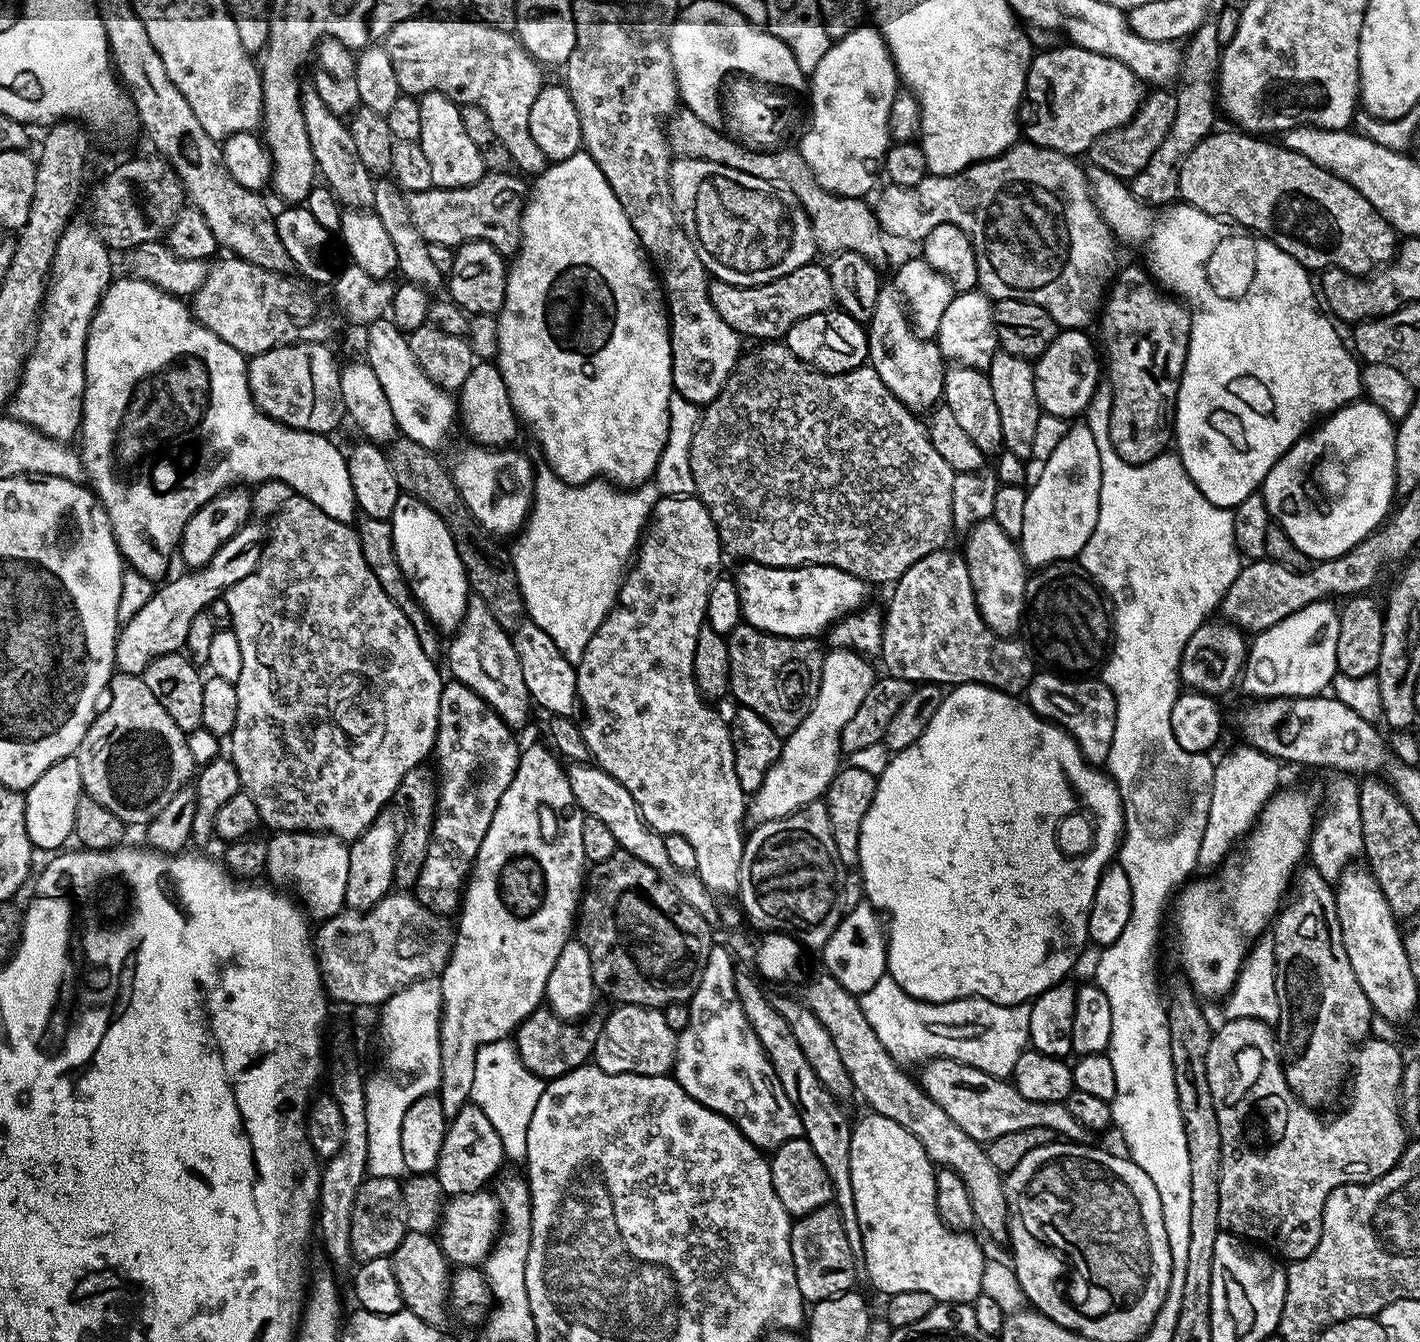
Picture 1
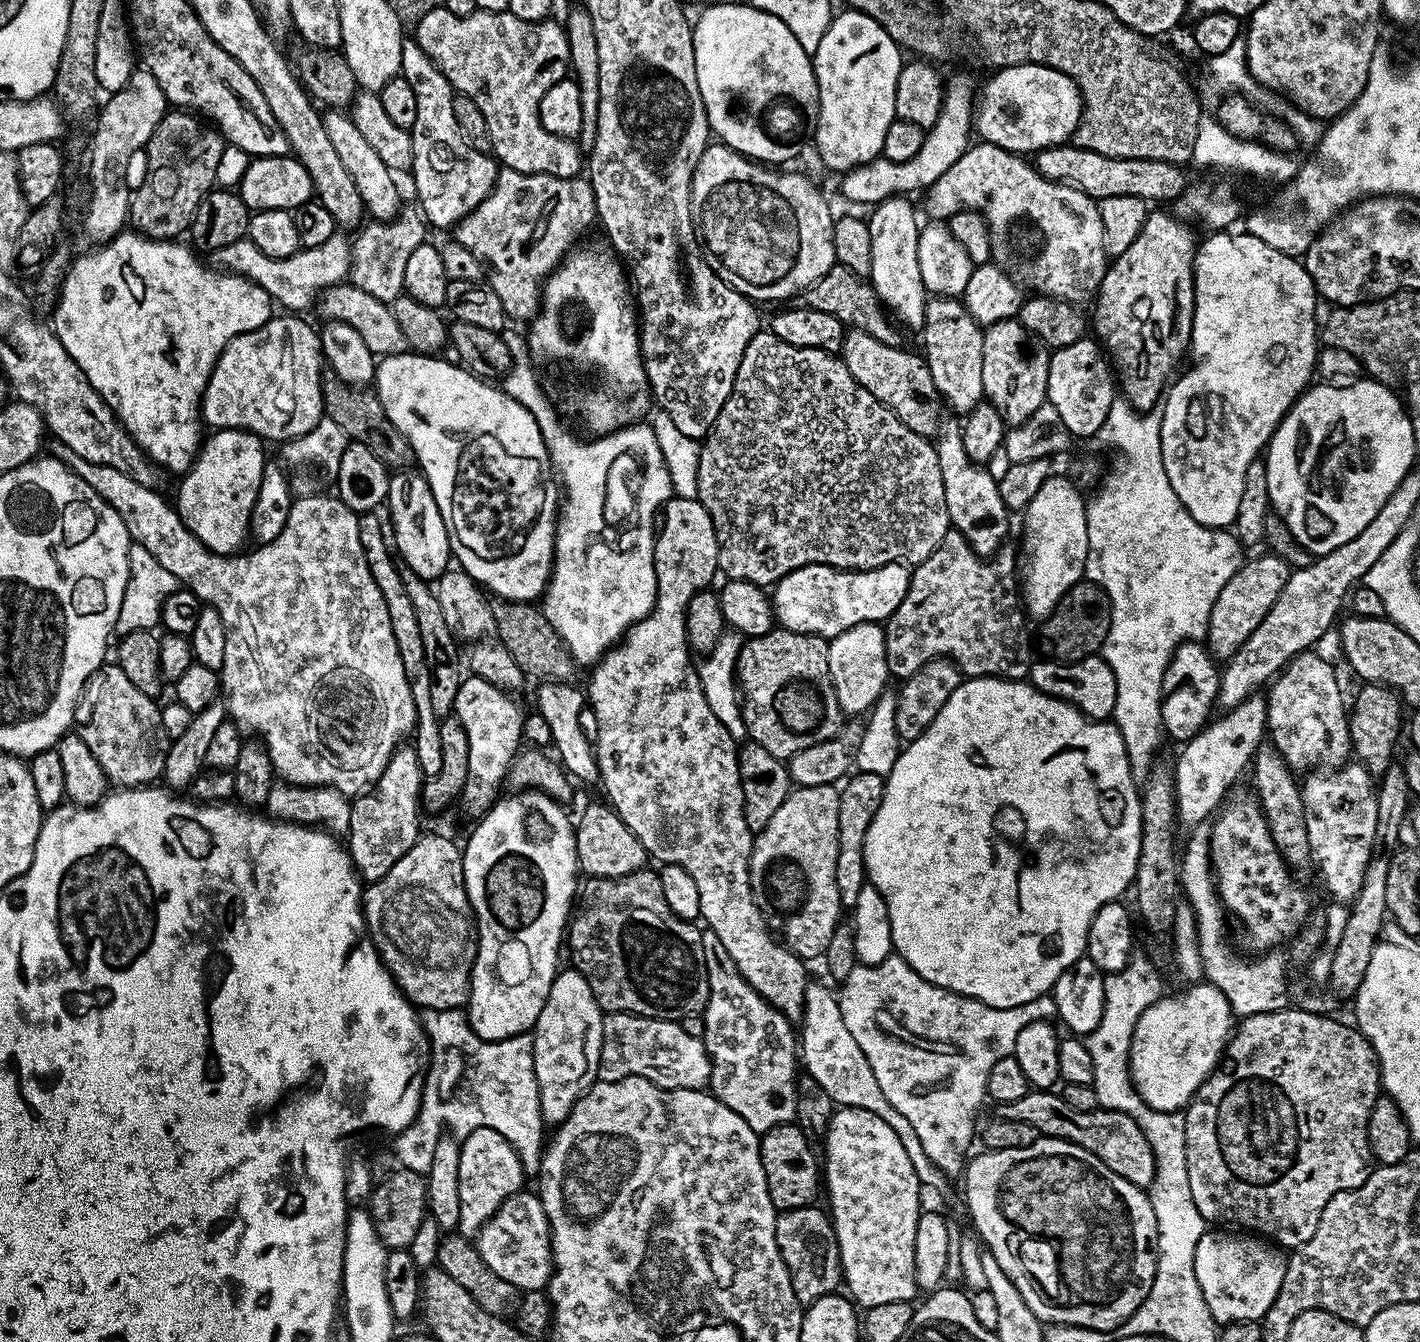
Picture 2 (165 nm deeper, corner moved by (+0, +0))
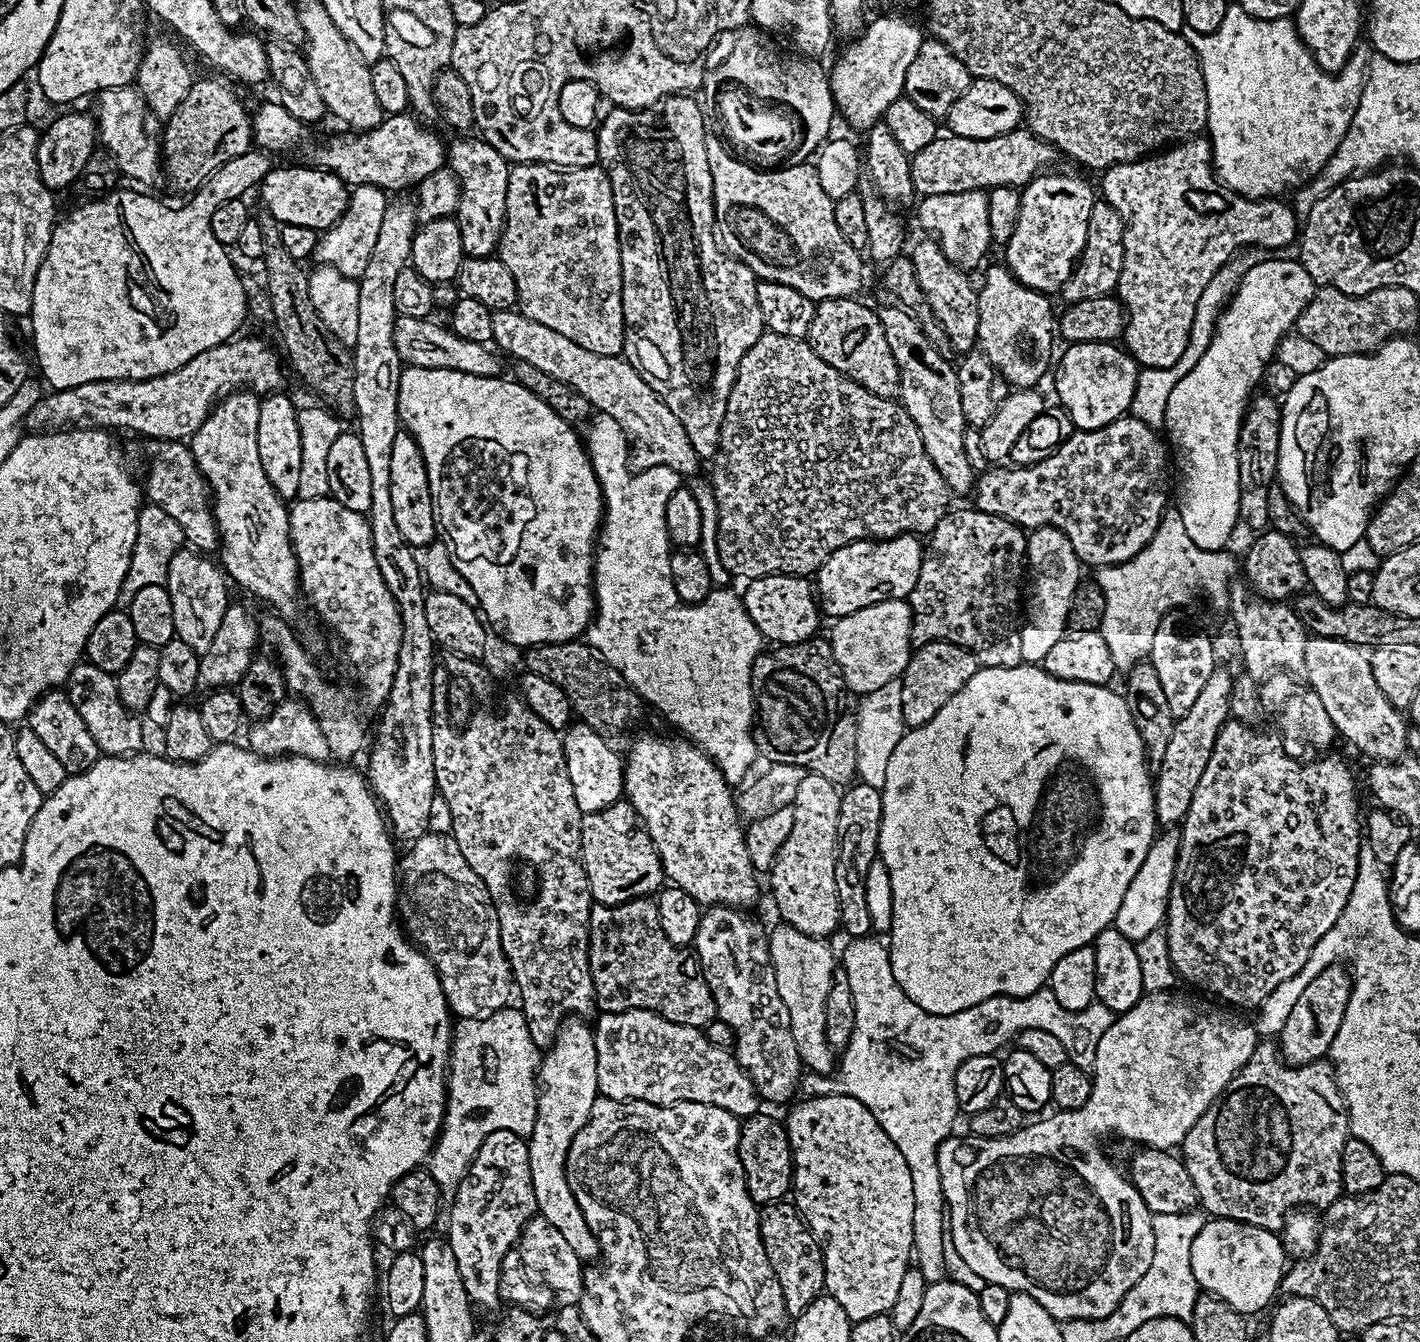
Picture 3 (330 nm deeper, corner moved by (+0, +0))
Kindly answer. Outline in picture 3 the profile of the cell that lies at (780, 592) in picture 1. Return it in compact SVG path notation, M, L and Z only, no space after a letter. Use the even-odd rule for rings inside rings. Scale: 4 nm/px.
M905 534L892 540L856 540L852 544L834 550L824 565L814 573L814 591L818 597L819 607L825 617L839 618L849 616L866 606L874 606L883 600L907 601L918 582L920 563L924 561L924 548L915 535Z

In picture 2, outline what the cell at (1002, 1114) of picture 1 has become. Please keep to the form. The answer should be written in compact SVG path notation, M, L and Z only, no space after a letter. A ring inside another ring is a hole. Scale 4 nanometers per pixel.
M1029 1090L1018 1102L1001 1104L998 1108L1001 1120L1030 1122L1041 1137L1049 1136L1070 1142L1074 1146L1082 1146L1094 1158L1098 1158L1114 1174L1122 1174L1126 1182L1145 1190L1151 1189L1152 1180L1156 1177L1156 1155L1138 1122L1125 1112L1098 1107L1094 1110L1074 1110L1064 1101L1063 1095L1056 1090Z

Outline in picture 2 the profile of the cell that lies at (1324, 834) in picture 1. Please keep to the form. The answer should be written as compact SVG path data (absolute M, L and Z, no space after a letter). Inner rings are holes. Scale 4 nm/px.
M1309 650L1306 652L1300 652L1288 664L1287 668L1283 669L1275 679L1275 682L1271 685L1272 693L1267 693L1265 704L1267 706L1267 735L1270 737L1270 743L1272 743L1278 750L1278 754L1282 754L1282 758L1288 763L1289 768L1297 774L1307 773L1309 770L1324 769L1331 770L1334 768L1343 768L1345 764L1349 763L1350 757L1353 755L1352 750L1352 735L1348 729L1348 717L1350 715L1349 709L1346 707L1346 700L1344 704L1344 696L1340 693L1340 682L1336 676L1336 672L1333 666L1320 655L1317 651Z

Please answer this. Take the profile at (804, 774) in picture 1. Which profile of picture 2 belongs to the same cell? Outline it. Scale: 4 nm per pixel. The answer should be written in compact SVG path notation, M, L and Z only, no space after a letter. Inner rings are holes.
M879 623L859 624L842 634L831 637L828 646L830 678L840 703L846 714L867 713L877 700L885 695L884 683L890 680L884 645L884 629Z

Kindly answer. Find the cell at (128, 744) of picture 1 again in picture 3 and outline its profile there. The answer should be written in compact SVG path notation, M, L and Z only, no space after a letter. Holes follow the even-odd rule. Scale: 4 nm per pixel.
M78 662L72 668L66 681L66 691L70 702L76 706L78 714L82 714L82 722L86 722L86 730L94 734L94 742L105 756L131 756L139 753L144 744L144 732L135 715L125 708L116 685L116 676L106 670L98 670L98 666L87 662Z

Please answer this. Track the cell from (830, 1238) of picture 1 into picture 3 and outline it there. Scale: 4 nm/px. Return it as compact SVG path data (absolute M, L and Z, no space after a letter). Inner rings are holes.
M792 1202L763 1205L760 1208L760 1233L766 1258L770 1258L778 1286L782 1286L782 1298L786 1302L788 1315L792 1318L801 1316L806 1306L810 1306L810 1302L814 1302L825 1291L824 1255L820 1243Z

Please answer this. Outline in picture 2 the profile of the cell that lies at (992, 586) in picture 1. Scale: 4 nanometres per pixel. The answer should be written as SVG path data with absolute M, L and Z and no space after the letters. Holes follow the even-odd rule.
M945 423L934 444L938 454L938 466L942 470L942 486L946 490L948 523L955 531L963 534L966 542L977 554L991 558L1009 539L1010 513L1002 502L1002 494L998 494L996 481L988 473L987 467L976 464L966 454L966 446L962 446L960 429L959 423Z

